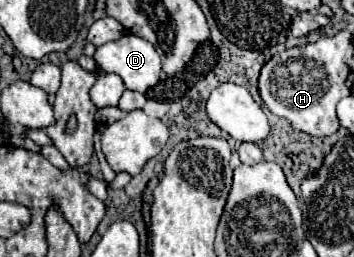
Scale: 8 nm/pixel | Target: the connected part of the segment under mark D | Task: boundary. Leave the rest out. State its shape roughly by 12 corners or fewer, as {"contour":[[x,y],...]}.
{"contour":[[135,34],[99,46],[93,60],[143,94],[159,82],[161,58]]}

